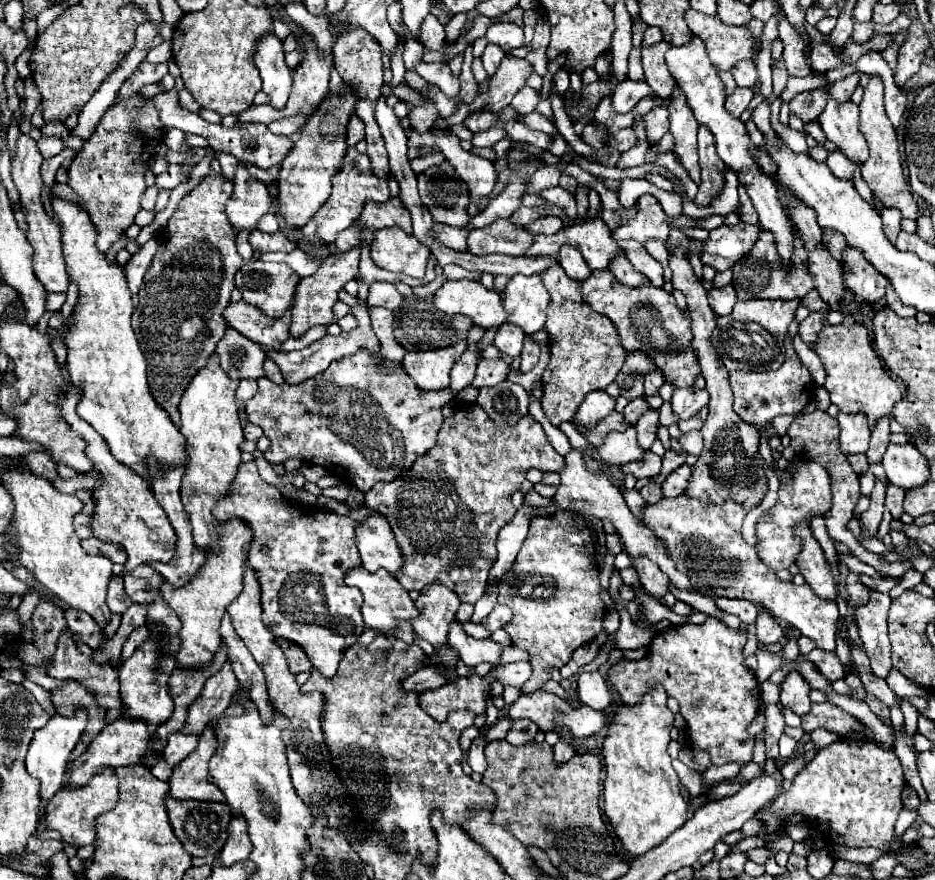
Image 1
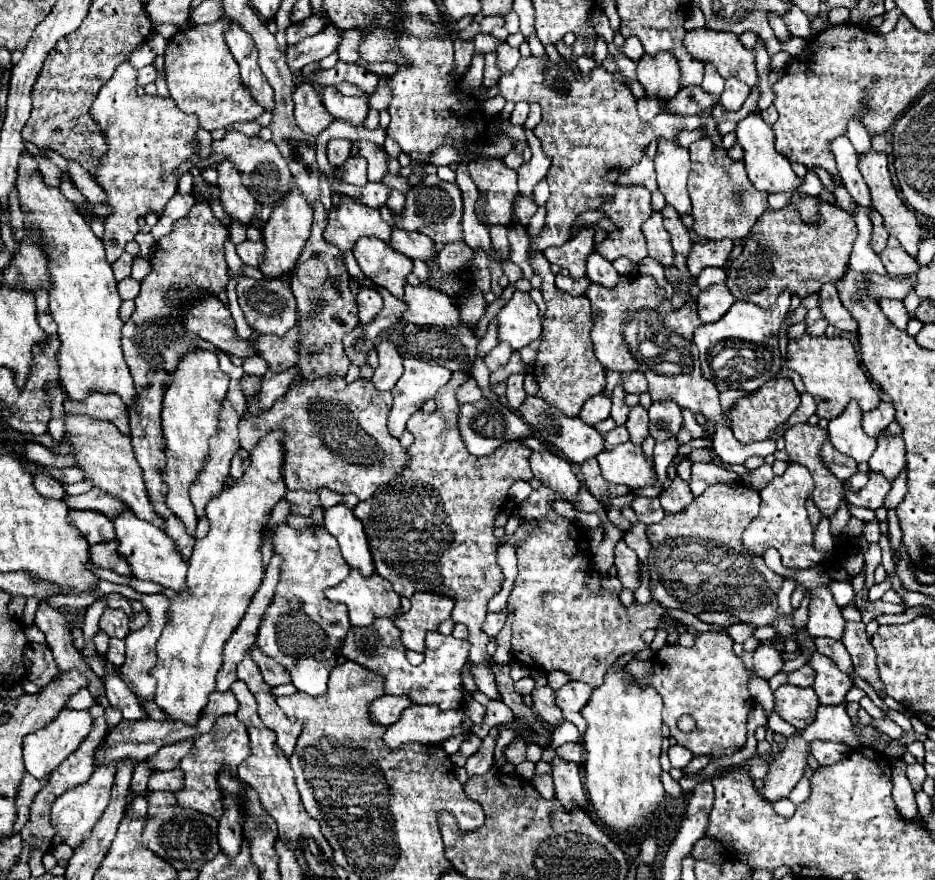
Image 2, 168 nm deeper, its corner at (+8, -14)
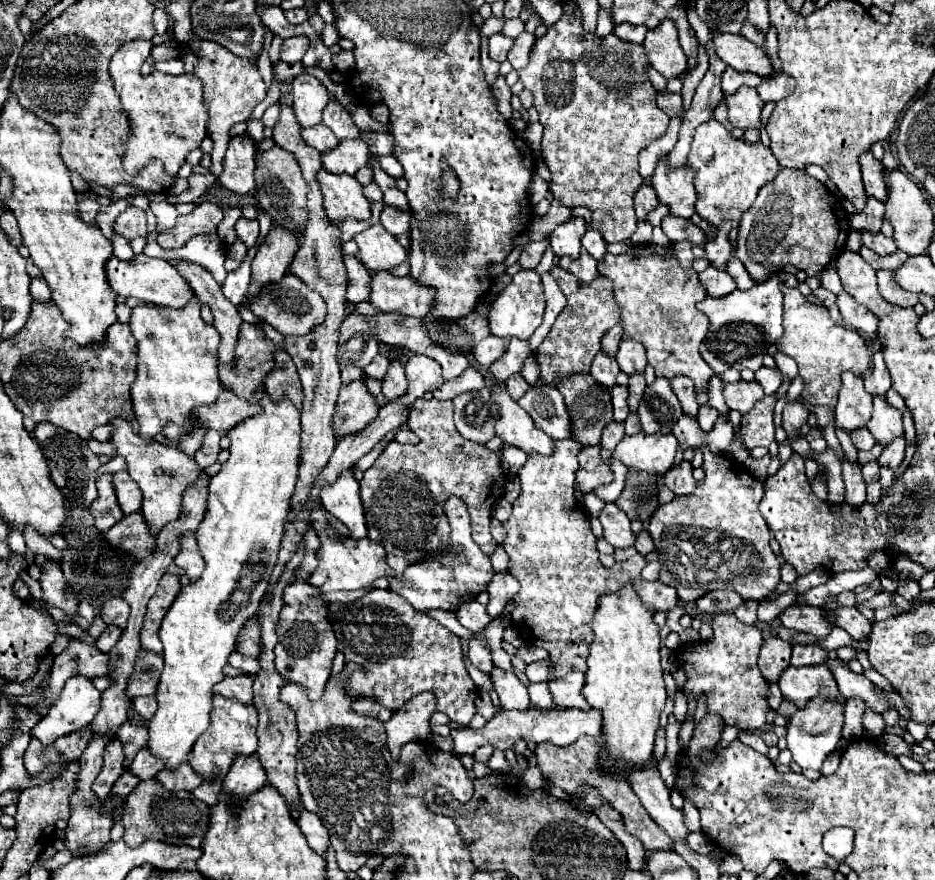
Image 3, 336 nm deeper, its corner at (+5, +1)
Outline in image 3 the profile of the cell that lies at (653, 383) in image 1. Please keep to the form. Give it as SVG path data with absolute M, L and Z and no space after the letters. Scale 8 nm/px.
M622 341L616 361L620 365L620 371L624 371L626 375L634 375L634 373L644 373L648 361L646 361L646 351L642 349L642 345L634 343L634 341Z

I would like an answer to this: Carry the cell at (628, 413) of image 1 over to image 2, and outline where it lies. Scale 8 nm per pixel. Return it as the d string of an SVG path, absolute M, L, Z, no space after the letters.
M617 426L611 432L607 432L603 438L605 438L605 450L611 450L611 448L627 442L629 440L629 432L627 432L625 426Z

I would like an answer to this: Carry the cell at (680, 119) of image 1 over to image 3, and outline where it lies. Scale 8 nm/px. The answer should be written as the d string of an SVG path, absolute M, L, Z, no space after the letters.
M660 157L652 175L652 187L656 189L660 203L666 203L670 207L670 213L676 217L690 219L694 213L696 191L692 179L694 169L688 163L680 167L670 167L668 157Z

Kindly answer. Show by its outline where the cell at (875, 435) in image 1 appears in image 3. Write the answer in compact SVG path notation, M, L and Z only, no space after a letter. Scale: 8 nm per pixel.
M874 353L872 369L866 375L864 385L866 385L866 391L870 395L886 395L886 391L890 389L890 375L888 375L888 369L884 365L882 353Z

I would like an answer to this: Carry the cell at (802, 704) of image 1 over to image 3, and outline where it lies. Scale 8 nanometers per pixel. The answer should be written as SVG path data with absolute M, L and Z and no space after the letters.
M826 665L812 667L786 667L778 679L778 687L786 701L794 703L798 709L814 699L816 695L832 695L840 697L838 687L834 685L834 677L830 677Z

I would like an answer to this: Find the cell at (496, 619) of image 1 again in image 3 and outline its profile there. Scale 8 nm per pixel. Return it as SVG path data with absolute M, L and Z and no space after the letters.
M508 571L494 575L492 583L488 585L488 593L490 593L490 603L486 605L488 615L498 617L504 611L506 603L518 593L518 589L520 589L518 581L514 581L514 577L508 575Z

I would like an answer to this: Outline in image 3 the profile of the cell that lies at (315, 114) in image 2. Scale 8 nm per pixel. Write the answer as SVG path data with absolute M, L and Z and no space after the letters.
M298 75L292 79L292 105L302 127L314 127L322 123L322 111L330 101L330 93L324 83L314 75Z

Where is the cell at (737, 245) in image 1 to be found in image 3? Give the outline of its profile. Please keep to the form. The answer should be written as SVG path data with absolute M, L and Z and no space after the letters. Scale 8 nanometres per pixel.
M668 215L662 219L662 231L668 235L668 239L672 243L678 243L678 241L690 241L694 247L696 245L704 245L706 241L710 241L710 237L694 223L690 223L690 219L682 219L682 217L674 217L674 215Z

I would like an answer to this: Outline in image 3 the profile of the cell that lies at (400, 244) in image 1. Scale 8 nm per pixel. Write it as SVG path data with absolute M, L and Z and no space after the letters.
M376 223L370 229L358 233L354 237L358 243L358 259L364 263L368 271L388 271L408 259L406 249L396 241L394 235L386 233L386 229Z

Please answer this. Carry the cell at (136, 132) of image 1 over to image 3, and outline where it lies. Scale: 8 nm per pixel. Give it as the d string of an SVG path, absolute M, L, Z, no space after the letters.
M130 41L124 43L110 61L110 75L114 89L124 105L130 133L126 139L126 151L122 155L122 167L130 177L138 177L140 171L152 163L162 161L166 175L176 175L184 165L186 155L198 149L206 137L206 109L202 99L202 83L194 73L168 75L152 71L150 75L140 73L140 65L150 55L152 41Z

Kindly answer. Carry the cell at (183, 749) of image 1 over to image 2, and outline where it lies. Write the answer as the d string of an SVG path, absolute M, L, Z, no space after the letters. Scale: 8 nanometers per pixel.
M179 768L171 770L171 772L155 772L149 776L149 790L157 792L157 790L171 790L171 792L179 792L183 788L183 772L179 772Z

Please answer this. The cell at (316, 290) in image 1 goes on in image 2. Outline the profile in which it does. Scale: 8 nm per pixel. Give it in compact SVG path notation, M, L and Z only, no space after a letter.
M299 326L289 330L283 338L279 336L257 336L253 340L255 354L261 356L271 372L285 372L297 362L297 342L299 342Z

